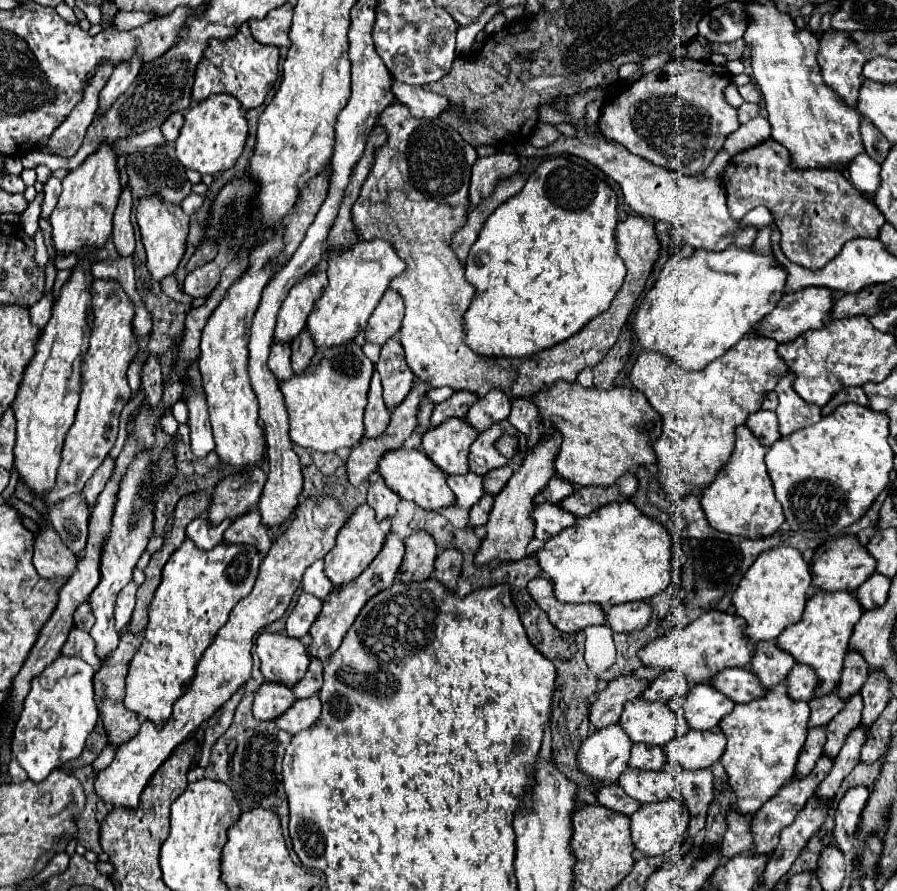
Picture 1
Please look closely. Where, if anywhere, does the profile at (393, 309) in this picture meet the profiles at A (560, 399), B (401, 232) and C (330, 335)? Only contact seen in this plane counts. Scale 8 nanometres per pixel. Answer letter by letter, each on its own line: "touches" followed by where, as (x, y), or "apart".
A: apart
B: touches (403, 305)
C: touches (375, 307)

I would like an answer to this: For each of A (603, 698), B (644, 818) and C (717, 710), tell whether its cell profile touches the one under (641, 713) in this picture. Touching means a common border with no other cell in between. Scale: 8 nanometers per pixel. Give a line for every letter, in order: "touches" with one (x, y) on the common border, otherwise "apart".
A: touches (625, 704)
B: apart
C: touches (682, 718)

